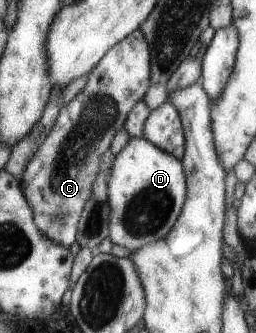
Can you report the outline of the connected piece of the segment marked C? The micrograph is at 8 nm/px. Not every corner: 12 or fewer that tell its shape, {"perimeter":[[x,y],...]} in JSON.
{"perimeter":[[137,28],[61,107],[22,173],[37,227],[76,241],[100,157],[151,86]]}

